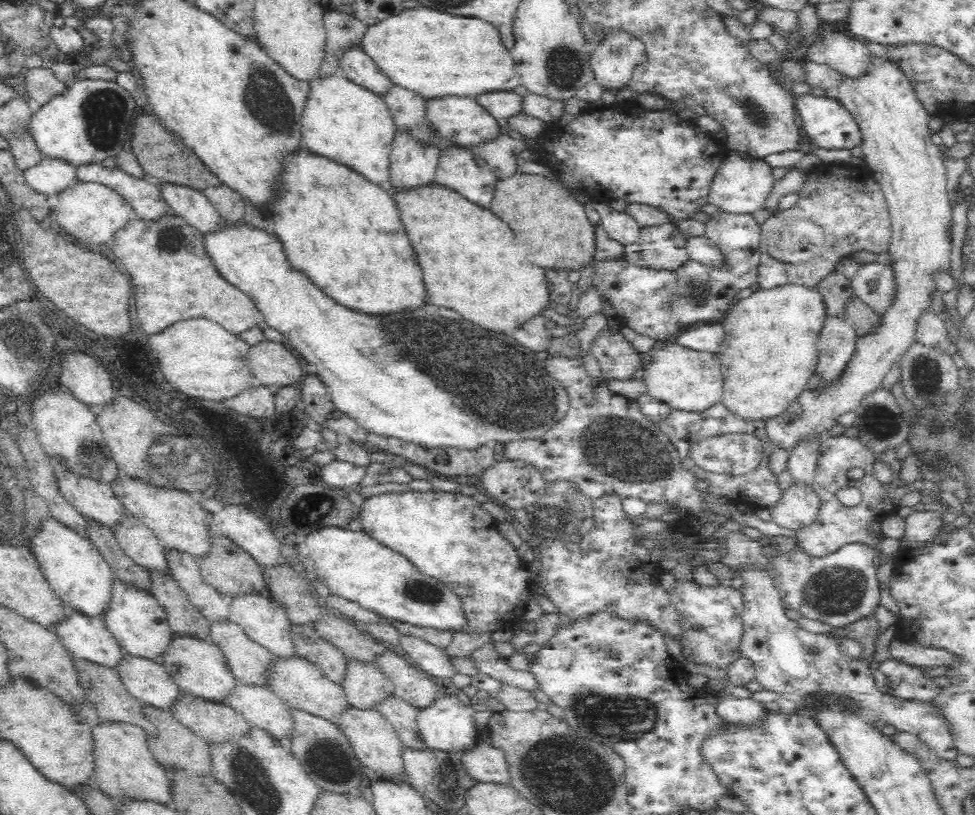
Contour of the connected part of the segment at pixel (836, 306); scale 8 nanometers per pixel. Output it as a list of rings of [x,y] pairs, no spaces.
[[[835,270],[823,278],[817,287],[826,303],[826,314],[845,320],[847,304],[855,298],[851,279]]]

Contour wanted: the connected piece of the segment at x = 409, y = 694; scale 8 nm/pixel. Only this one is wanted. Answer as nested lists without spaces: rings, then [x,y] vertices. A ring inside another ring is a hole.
[[[392,649],[376,655],[373,662],[392,681],[393,695],[418,709],[428,706],[444,686],[427,677],[403,653]]]

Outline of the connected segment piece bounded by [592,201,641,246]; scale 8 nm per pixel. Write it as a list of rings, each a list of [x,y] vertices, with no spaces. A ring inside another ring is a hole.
[[[592,201],[592,206],[598,212],[601,224],[612,240],[626,246],[640,238],[641,226],[625,211],[618,212],[604,202]]]

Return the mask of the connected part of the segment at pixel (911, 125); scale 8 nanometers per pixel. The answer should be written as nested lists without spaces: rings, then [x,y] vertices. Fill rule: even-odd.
[[[870,53],[864,72],[856,77],[842,75],[842,80],[834,93],[842,102],[842,106],[852,113],[862,131],[861,149],[864,151],[862,158],[865,160],[863,165],[872,172],[872,178],[879,184],[887,202],[892,231],[888,252],[891,254],[890,265],[898,279],[899,294],[897,302],[888,310],[887,316],[882,317],[880,328],[876,328],[870,336],[857,338],[856,354],[840,383],[824,390],[805,389],[779,415],[765,420],[768,442],[774,447],[784,447],[788,450],[808,433],[816,431],[827,436],[827,432],[836,426],[837,418],[842,413],[855,412],[864,396],[882,386],[882,380],[892,364],[898,361],[913,343],[915,320],[920,311],[931,305],[931,295],[937,290],[932,277],[934,272],[948,273],[950,270],[951,243],[948,228],[952,226],[952,207],[947,195],[944,154],[930,141],[932,133],[927,125],[928,113],[917,100],[916,93],[903,70],[890,60]]]

